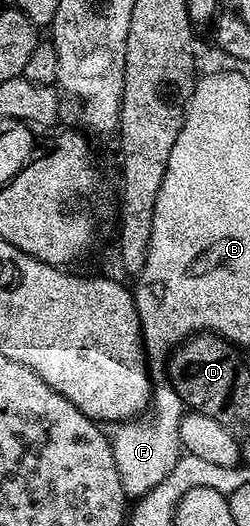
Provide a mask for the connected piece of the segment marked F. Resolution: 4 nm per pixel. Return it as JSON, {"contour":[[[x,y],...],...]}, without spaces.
{"contour":[[[157,377],[151,384],[151,408],[159,413],[153,415],[148,424],[125,422],[111,434],[113,457],[119,471],[120,484],[123,486],[126,499],[139,500],[157,487],[171,472],[183,449],[179,438],[179,426],[185,413],[185,407],[178,392],[168,377]]]}

